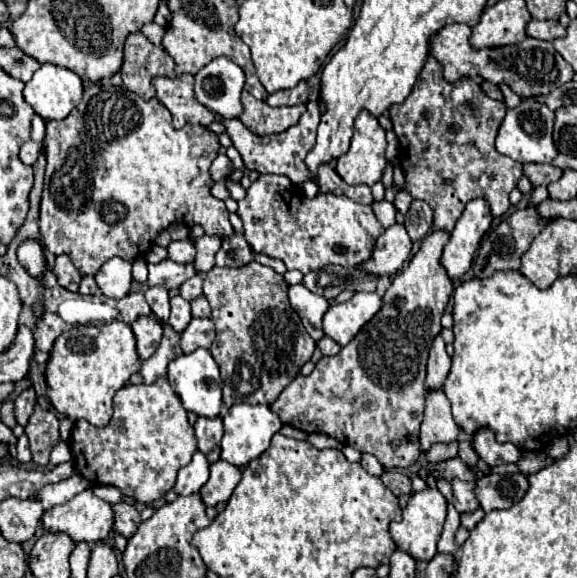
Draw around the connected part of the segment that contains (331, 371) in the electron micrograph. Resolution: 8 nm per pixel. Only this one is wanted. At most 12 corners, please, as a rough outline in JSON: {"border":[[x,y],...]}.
{"border":[[431,231],[337,355],[271,409],[385,469],[419,459],[455,289]]}

